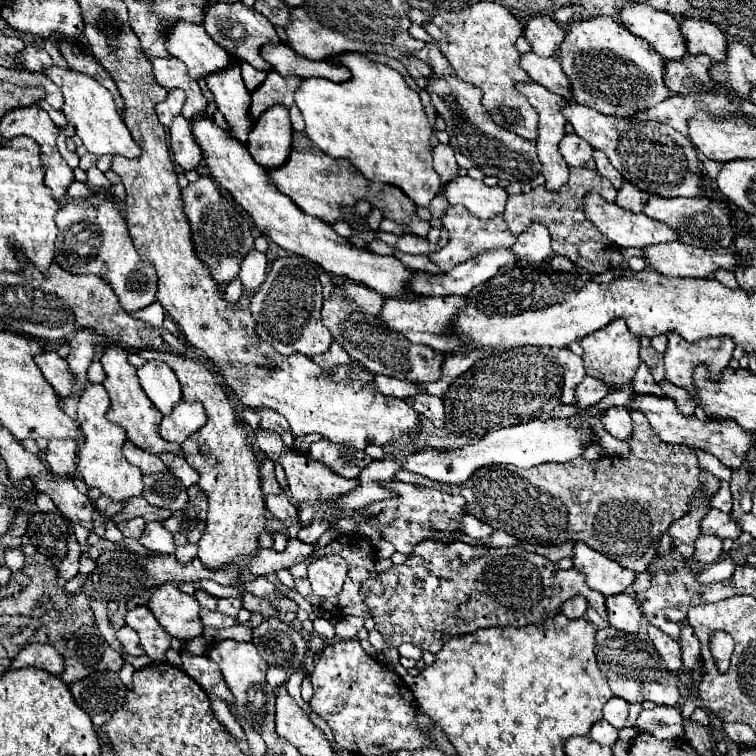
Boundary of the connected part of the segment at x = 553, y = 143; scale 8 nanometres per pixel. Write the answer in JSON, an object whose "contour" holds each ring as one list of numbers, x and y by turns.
{"contour":[[529,81,529,83,519,83,517,87,527,99,529,103,535,107,535,111,539,113,539,129,537,129,537,155,539,155,539,161,543,165,541,173,545,175,545,185,547,189,555,191,559,189,565,181,567,181,567,175,569,175,569,167,565,165,565,159,561,157,561,151,559,151,559,141,563,139,565,135,565,117,561,115,561,109,563,105,567,105,569,101,565,101,565,97,557,95,557,93,551,93,549,89,545,89,543,85,535,83,535,81]]}

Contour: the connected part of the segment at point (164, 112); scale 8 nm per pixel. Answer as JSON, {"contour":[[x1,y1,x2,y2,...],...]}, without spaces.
{"contour":[[171,89,169,95,167,95,167,99,155,107,159,123,165,125,165,127,169,127,171,121,173,121,173,117,181,113,183,101,185,101,185,93,181,89]]}

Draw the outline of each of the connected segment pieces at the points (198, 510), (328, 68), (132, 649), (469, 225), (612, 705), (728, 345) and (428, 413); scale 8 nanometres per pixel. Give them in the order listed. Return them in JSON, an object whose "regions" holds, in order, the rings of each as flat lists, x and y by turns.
{"regions":[[[189,487,189,501,183,509,175,511,169,519,163,521,163,525,173,533,175,545,185,543,197,543,203,529,205,529,205,517,207,517,207,497,197,487]],[[283,43,261,47,261,57,283,77,289,77,289,75,297,75,303,79,321,77,321,79,329,79,335,83,343,83,351,77,349,71,329,65,327,61,307,61,305,57,299,57]],[[121,627,119,631,117,631,117,639,119,639,119,643,123,645,123,649,129,653,129,655,143,655,143,649,141,649,141,645,139,645,139,637,137,637,137,633,131,629,131,627]],[[461,205,449,207,441,219,443,227,449,231,449,243,443,249,437,249,433,253,429,253,429,259,439,267,449,271,451,267,455,267,461,261,467,261,469,257,473,257,475,253,481,253,483,249,491,249,491,247,511,247,515,243,515,235,507,229,507,223,503,219,503,215,497,215,493,219,477,219,471,217]],[[611,697,607,701,607,705,603,707,603,719,609,721,613,727,621,729,625,725,625,719,627,719,627,707,629,703,621,697]],[[671,331,667,333,667,339,669,347,665,351,665,379,687,391,693,389,691,373,695,365,705,363,709,371,719,377,721,369,729,365,735,349,735,343,729,341,729,337,709,337,689,343,679,333]],[[415,395,415,397,407,397,407,403,421,415,425,415,427,419,433,421,435,427,443,427,445,425,445,409,443,409,443,399,435,397,435,395]]]}

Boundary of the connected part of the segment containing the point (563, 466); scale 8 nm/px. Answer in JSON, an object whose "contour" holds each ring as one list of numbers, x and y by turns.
{"contour":[[643,413,631,415,633,435,625,441,629,445,627,457,607,455,595,461,577,457,567,463,543,463,531,469,491,465,491,469,479,469,467,485,459,487,443,485,407,471,395,473,395,479,449,495,459,493,467,501,465,513,519,541,531,541,533,545,583,541,621,567,643,573,657,555,661,535,687,511,691,493,703,485,707,493,713,495,719,489,719,479,699,471,695,453,685,445,659,441,659,437,651,433]]}

